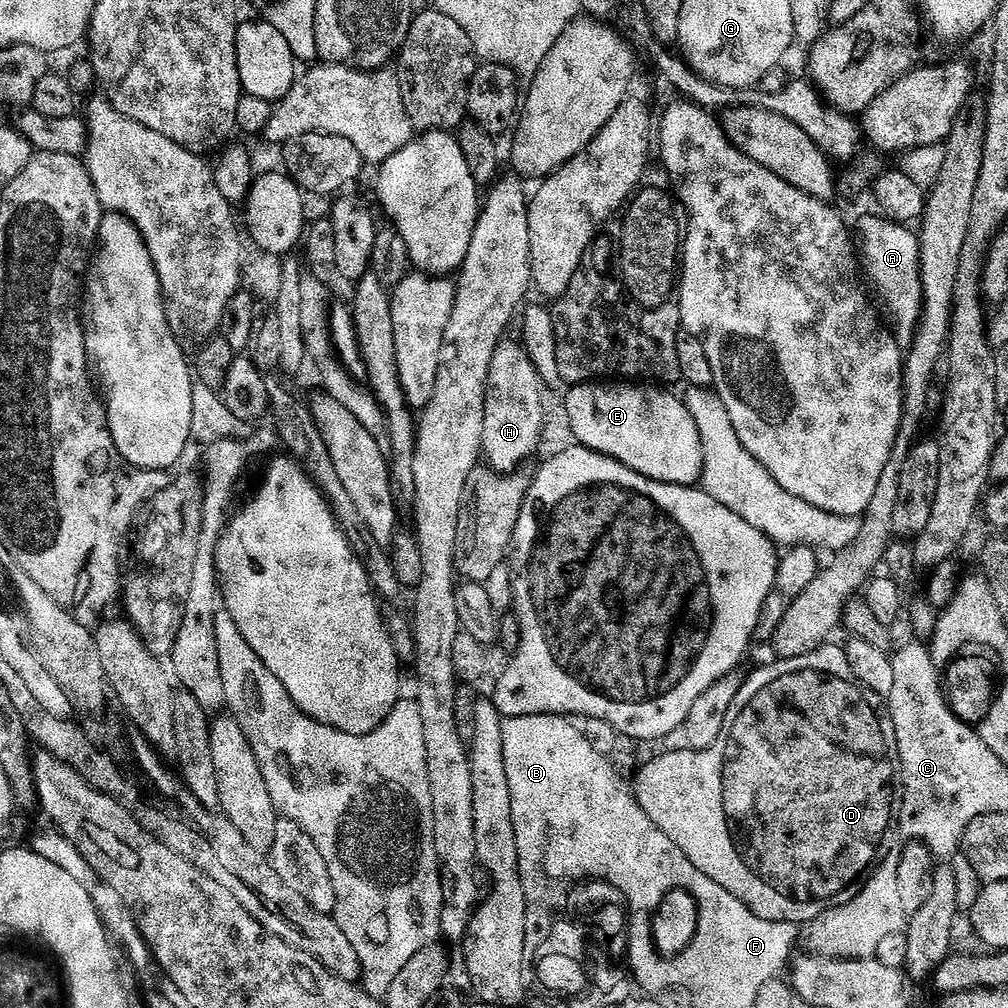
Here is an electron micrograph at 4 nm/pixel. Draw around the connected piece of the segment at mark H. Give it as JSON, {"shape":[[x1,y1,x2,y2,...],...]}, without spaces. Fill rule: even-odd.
{"shape":[[504,342,497,347,484,387,480,450,483,463,491,471,501,474,515,473,519,469,516,467,539,446,540,435,544,432,540,376,525,349,519,343,516,344]]}

